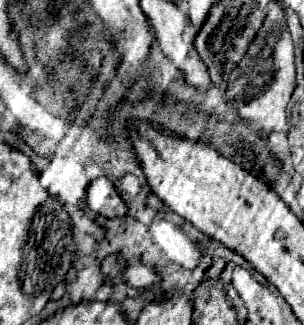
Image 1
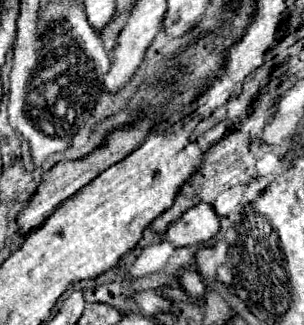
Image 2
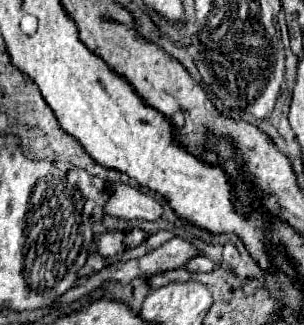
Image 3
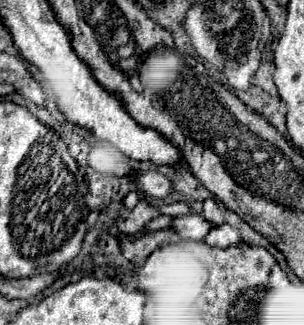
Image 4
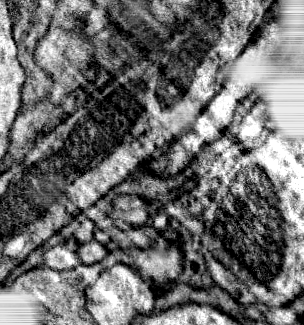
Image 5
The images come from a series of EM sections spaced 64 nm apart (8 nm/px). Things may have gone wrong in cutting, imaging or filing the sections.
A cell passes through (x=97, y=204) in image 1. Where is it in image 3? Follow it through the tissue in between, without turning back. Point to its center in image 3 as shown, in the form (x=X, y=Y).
(x=125, y=202)

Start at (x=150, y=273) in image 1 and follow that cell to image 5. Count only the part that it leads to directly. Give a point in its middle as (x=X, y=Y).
(x=60, y=257)

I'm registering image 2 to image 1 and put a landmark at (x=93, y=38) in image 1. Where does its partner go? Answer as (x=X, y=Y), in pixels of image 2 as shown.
(x=205, y=64)

